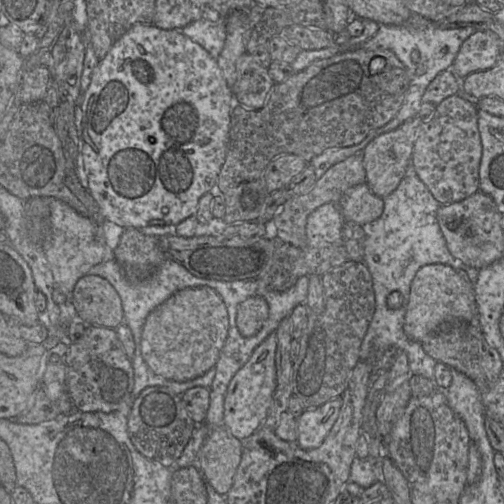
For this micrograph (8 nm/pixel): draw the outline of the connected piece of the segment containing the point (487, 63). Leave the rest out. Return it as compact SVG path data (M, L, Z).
M477 30L459 49L452 72L462 80L466 76L491 69L502 52L502 41L492 32Z

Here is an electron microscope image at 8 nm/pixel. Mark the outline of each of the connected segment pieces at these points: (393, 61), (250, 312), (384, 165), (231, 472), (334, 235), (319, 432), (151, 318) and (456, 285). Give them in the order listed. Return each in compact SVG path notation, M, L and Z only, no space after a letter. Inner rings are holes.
M361 47L350 49L345 52L337 53L334 56L318 59L309 64L305 69L299 72L293 72L288 78L279 83L274 83L264 105L259 109L246 108L241 104L234 103L230 115L230 131L229 144L225 157L225 161L221 167L221 171L217 180L217 195L223 196L225 201L225 215L223 220L227 225L238 222L258 221L258 217L263 203L268 195L264 181L264 171L269 162L281 154L295 154L300 156L306 162L329 148L349 147L362 142L370 132L376 130L388 122L390 122L399 112L406 92L409 88L409 77L405 65L397 58L391 50L383 49L363 49ZM375 57L382 57L386 60L383 70L375 75L371 75L369 71L370 61Z
M249 297L237 307L236 324L243 337L256 335L269 316L269 306L262 297Z
M415 116L395 130L378 135L362 150L363 166L366 172L365 182L378 197L387 197L401 182L407 166L411 162L414 143L419 134L420 126L421 118Z
M225 426L213 428L200 447L197 466L206 482L222 496L233 485L241 462L243 441L235 438Z
M329 202L316 208L306 221L306 243L311 248L326 248L342 246L342 226L345 220L341 214L338 203Z
M340 397L315 409L305 410L297 419L297 444L305 450L319 447L335 421L342 406Z
M208 286L171 296L147 317L141 335L141 353L156 375L176 382L203 376L215 368L228 336L228 312L219 294Z
M444 264L425 265L417 271L411 282L403 324L404 333L410 340L421 343L448 322L476 322L476 318L477 304L469 278L464 278L456 269Z

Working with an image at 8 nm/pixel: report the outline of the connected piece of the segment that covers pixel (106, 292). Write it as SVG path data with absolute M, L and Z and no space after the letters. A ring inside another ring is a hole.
M81 277L72 294L77 319L87 326L116 329L124 323L122 302L115 288L104 278Z

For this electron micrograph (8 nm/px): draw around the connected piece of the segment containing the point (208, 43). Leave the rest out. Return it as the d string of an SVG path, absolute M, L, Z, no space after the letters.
M202 18L188 24L181 31L201 45L215 59L224 47L226 29L223 20L217 22Z

